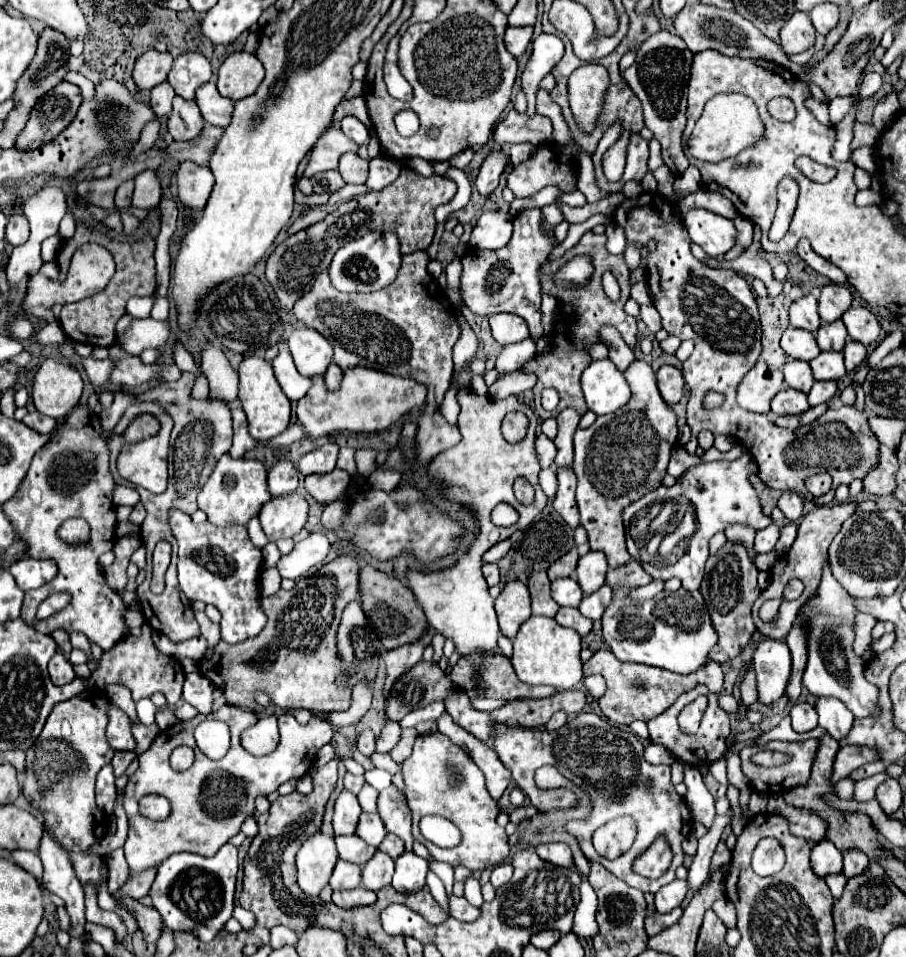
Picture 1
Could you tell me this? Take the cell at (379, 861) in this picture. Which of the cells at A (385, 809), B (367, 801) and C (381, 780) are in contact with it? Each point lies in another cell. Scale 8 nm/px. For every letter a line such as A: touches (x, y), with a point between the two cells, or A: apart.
A: apart
B: apart
C: apart

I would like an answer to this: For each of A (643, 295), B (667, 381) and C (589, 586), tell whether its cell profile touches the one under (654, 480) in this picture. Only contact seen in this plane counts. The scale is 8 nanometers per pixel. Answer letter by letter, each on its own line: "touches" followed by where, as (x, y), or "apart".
A: apart
B: touches (660, 391)
C: touches (604, 554)

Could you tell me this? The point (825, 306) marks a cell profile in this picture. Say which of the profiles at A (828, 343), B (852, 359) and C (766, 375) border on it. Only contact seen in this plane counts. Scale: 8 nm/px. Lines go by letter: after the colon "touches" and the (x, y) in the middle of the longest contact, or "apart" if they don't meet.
A: touches (831, 322)
B: apart
C: apart

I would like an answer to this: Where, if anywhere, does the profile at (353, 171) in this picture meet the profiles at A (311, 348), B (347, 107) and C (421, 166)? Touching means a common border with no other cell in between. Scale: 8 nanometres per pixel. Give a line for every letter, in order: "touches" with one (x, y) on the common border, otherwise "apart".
A: apart
B: apart
C: apart

